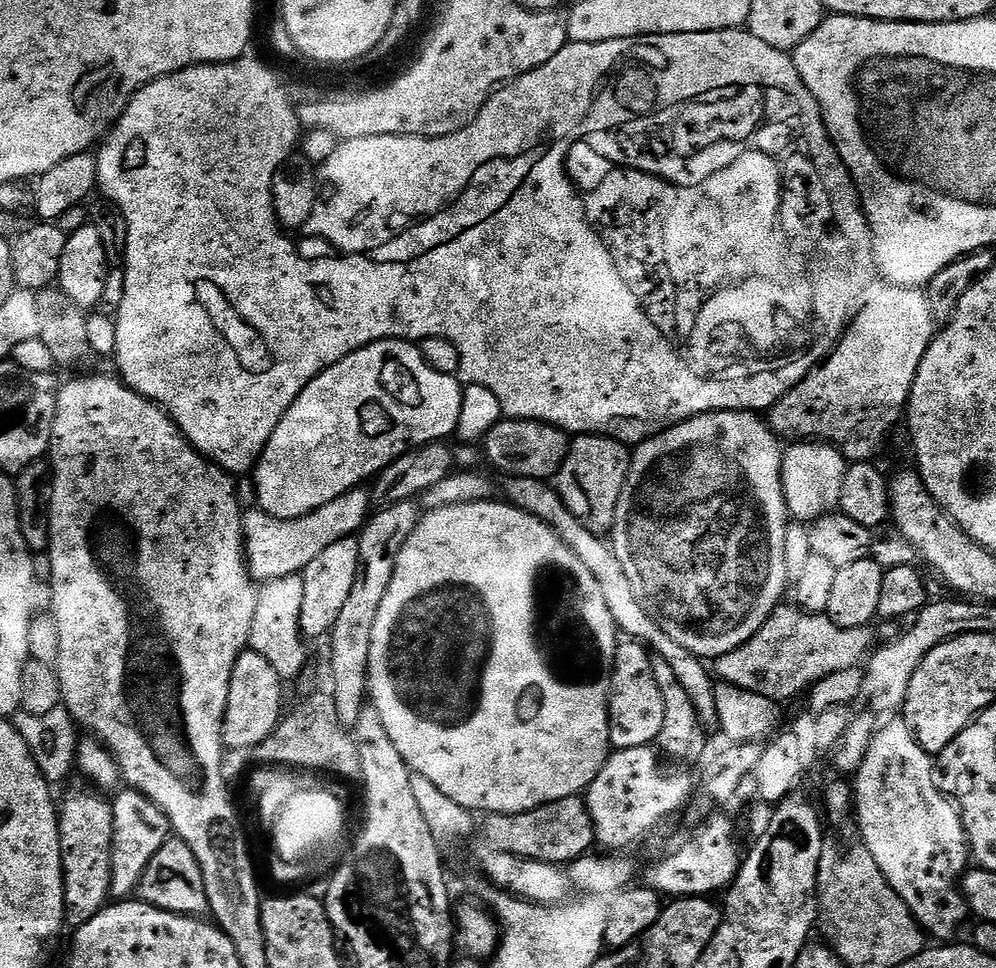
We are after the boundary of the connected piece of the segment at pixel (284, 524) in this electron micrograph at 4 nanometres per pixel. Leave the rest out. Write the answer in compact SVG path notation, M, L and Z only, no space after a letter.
M364 486L352 488L346 494L342 494L342 498L334 498L334 502L326 502L326 506L293 520L274 518L269 512L259 510L245 511L244 556L248 560L248 573L252 575L253 580L263 582L274 578L299 576L306 566L310 566L310 562L314 562L314 558L318 558L318 554L322 554L322 550L334 546L334 542L342 542L342 538L356 536L360 529L367 524L368 517L374 508L373 493L369 489L367 492L366 489L367 487Z

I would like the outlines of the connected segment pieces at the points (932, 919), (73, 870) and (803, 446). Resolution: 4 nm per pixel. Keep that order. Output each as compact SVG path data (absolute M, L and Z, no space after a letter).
M895 718L890 721L888 726L883 727L878 734L874 735L873 741L870 742L870 746L866 750L866 758L862 762L862 766L854 774L855 820L857 826L860 827L859 839L866 846L866 850L870 850L870 854L874 854L874 862L878 862L878 870L882 870L886 882L890 882L894 894L898 894L898 898L902 898L902 902L906 902L910 914L920 923L920 927L924 929L929 937L937 936L940 939L937 941L955 941L959 937L956 935L959 934L960 927L964 924L964 919L969 919L970 916L970 909L967 900L964 898L961 884L964 873L970 867L970 849L968 847L968 835L964 829L964 818L961 816L960 810L956 807L955 803L940 791L938 768L934 763L934 757L926 750L922 750L922 746L918 746L918 742L910 730L910 726L902 718Z
M83 787L74 789L58 808L60 853L64 867L64 914L73 929L90 922L90 918L102 911L112 896L112 805L100 797L103 795L99 791Z
M799 441L789 445L783 453L784 503L795 521L811 524L835 511L840 504L842 483L847 461L835 445L823 441Z

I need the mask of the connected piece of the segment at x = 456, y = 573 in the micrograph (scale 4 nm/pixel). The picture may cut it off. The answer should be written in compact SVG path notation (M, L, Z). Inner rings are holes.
M478 502L470 506L446 506L421 515L420 525L410 534L398 562L390 590L382 598L374 634L370 634L370 662L368 663L368 690L371 707L378 710L386 734L398 746L398 754L417 776L430 778L446 798L458 802L473 814L522 814L562 798L580 796L598 778L612 748L608 725L608 695L612 693L612 671L616 661L618 629L614 614L606 604L598 578L582 566L570 546L549 524L544 524L528 512L507 502Z

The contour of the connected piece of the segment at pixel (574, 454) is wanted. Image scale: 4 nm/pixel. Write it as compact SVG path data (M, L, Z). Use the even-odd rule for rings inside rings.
M580 434L571 441L564 465L558 473L558 491L564 505L591 532L611 533L616 507L628 477L630 452L619 440L609 440L599 434Z

